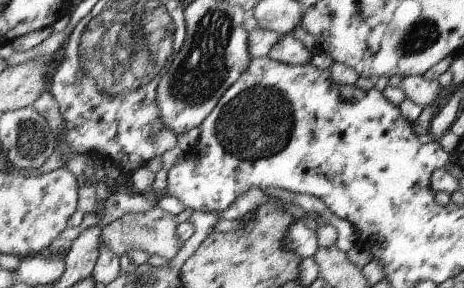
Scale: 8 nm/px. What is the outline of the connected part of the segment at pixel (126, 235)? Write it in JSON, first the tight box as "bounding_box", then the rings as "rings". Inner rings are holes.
{"bounding_box":[98,207,180,261],"rings":[[[160,207],[156,209],[150,209],[148,213],[138,213],[138,215],[124,215],[116,221],[112,221],[110,225],[106,225],[100,235],[98,235],[98,241],[100,241],[100,247],[108,249],[110,253],[114,253],[120,261],[124,261],[124,255],[128,251],[146,251],[150,257],[156,253],[160,257],[166,257],[168,261],[180,251],[180,239],[176,237],[176,223],[174,223],[174,215],[162,211]]]}

